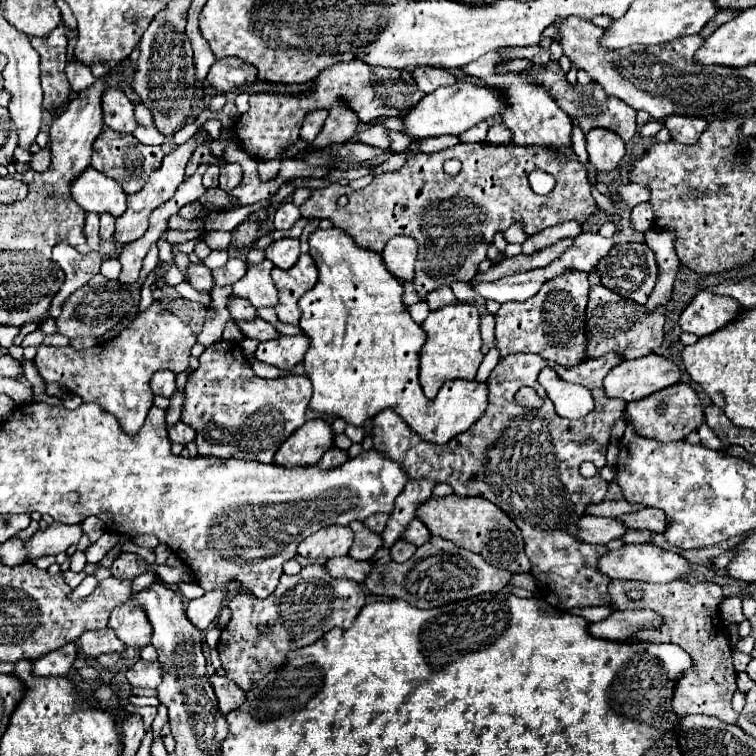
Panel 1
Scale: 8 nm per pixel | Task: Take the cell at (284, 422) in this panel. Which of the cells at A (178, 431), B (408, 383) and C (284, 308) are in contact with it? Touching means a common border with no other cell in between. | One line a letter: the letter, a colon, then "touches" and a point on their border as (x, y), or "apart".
A: touches (191, 427)
B: touches (312, 388)
C: apart

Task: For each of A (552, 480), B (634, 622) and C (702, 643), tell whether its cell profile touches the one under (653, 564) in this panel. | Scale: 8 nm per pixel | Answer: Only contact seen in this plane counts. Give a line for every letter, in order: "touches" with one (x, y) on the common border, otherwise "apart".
A: touches (599, 570)
B: apart
C: touches (647, 582)

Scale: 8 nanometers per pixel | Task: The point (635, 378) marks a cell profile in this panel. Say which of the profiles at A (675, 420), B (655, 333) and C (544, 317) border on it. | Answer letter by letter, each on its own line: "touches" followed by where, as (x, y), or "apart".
A: touches (653, 393)
B: touches (639, 357)
C: apart

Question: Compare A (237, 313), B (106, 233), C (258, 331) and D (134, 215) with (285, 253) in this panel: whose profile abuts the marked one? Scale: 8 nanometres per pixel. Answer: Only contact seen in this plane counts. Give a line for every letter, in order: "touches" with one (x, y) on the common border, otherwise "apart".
A: apart
B: apart
C: apart
D: apart

